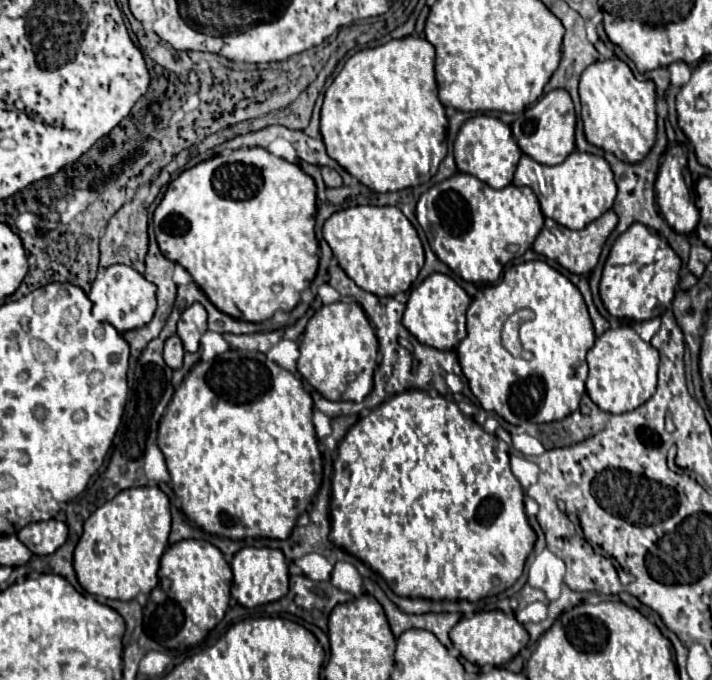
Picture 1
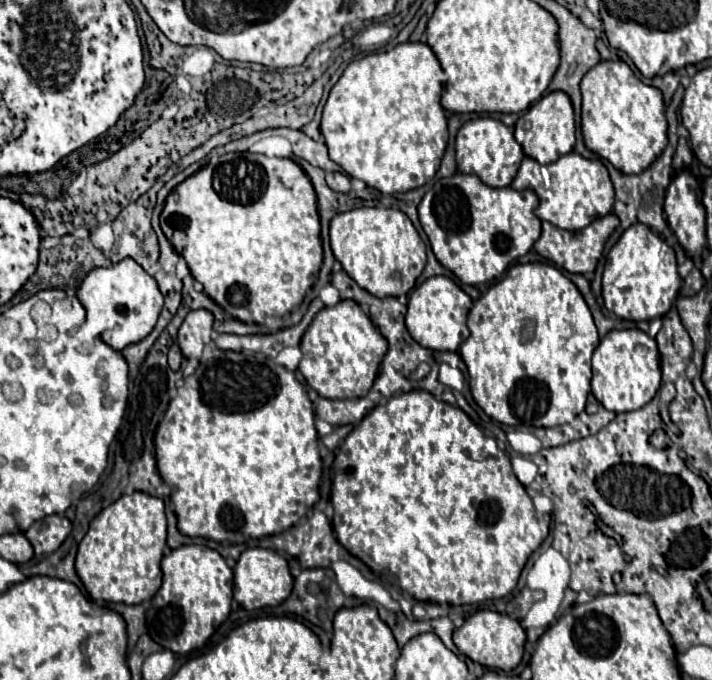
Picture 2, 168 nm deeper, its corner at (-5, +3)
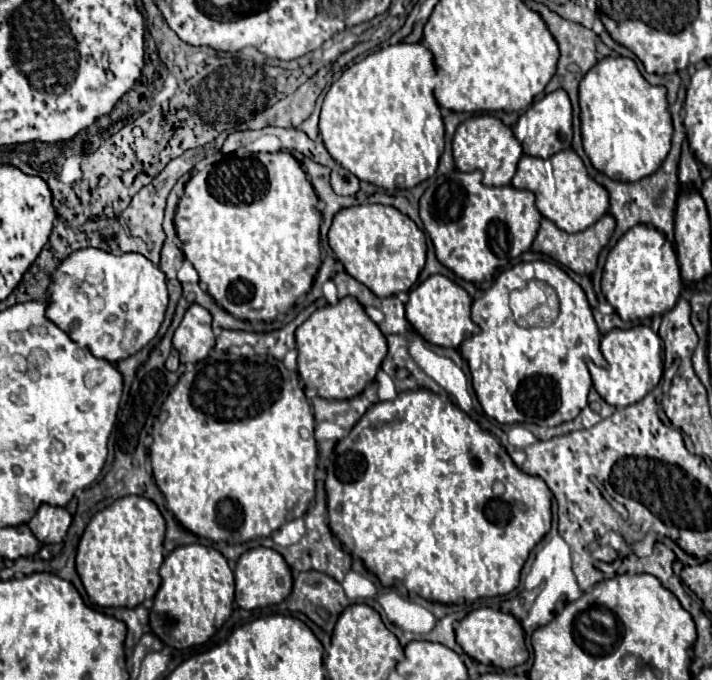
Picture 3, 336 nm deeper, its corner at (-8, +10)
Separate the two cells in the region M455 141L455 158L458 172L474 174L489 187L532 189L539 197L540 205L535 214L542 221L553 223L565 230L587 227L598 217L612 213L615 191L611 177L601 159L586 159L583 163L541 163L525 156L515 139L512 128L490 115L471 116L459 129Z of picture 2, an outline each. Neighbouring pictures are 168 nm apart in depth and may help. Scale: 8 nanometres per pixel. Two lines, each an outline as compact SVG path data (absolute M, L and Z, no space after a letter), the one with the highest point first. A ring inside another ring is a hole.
M475 115L462 125L456 137L455 158L458 172L477 175L489 187L511 186L525 158L523 148L515 139L512 128L490 115Z
M525 156L510 187L518 190L532 189L540 202L535 210L537 217L553 223L560 229L571 231L583 229L598 217L612 213L615 202L615 191L609 171L606 164L597 157L583 157L583 163L541 165L535 159Z

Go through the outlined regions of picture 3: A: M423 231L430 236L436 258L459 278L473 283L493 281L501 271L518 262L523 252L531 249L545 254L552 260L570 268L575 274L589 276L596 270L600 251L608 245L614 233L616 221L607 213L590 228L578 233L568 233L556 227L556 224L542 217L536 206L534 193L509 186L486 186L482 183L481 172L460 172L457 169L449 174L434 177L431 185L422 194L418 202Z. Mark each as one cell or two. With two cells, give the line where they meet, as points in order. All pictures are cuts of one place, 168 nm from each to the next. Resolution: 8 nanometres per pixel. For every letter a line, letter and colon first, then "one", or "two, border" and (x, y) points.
A: two, border (543, 218), (539, 222), (536, 234), (531, 241), (531, 248)

